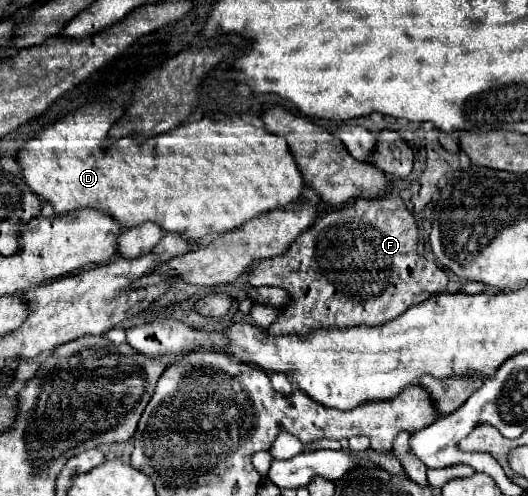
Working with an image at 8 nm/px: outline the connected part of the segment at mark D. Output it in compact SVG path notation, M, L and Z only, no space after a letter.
M95 103L62 117L44 127L34 139L28 139L18 151L16 161L22 169L26 185L36 191L40 199L50 201L58 215L92 207L112 215L126 229L144 221L154 221L166 231L186 233L192 241L200 241L206 235L232 231L262 211L284 207L300 197L304 179L288 151L286 141L262 127L246 125L238 115L224 115L218 111L142 143L134 135L128 135L116 139L110 147L104 147L108 131L124 113L121 108L105 107L102 103Z

